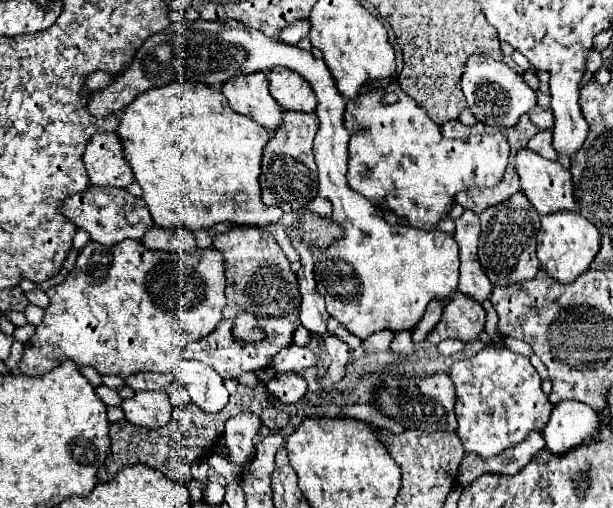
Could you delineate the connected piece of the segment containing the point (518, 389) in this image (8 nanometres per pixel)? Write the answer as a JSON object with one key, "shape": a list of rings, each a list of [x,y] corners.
{"shape":[[[486,345],[470,359],[456,361],[450,377],[456,387],[458,437],[466,453],[492,457],[514,447],[532,431],[542,431],[550,417],[550,401],[542,391],[542,379],[524,355],[512,353],[506,345]]]}

